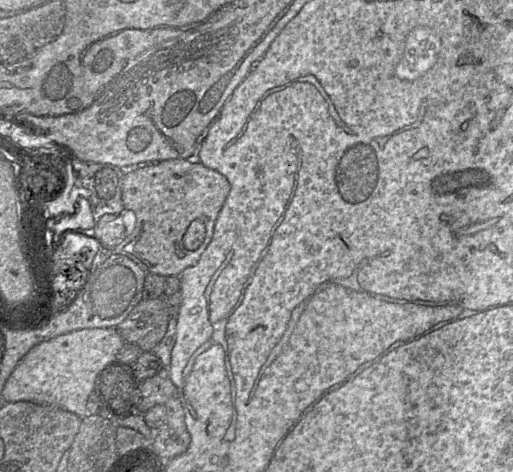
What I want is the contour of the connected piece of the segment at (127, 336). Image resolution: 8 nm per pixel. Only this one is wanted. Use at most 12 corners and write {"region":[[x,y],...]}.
{"region":[[165,298],[142,299],[116,329],[150,352],[165,336]]}

